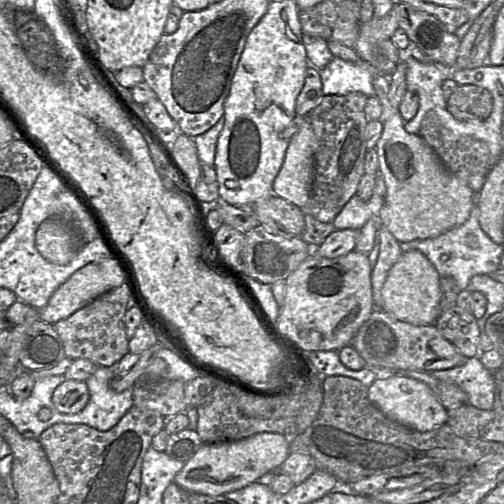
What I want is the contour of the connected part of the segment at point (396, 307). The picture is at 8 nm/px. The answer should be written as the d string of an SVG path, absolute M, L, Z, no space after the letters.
M419 250L403 252L389 270L382 287L381 310L393 318L413 325L435 324L441 314L440 275L432 262Z

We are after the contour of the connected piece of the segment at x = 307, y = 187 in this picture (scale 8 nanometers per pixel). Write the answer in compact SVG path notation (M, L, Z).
M310 115L289 141L283 165L273 181L273 193L302 209L311 194L316 136Z

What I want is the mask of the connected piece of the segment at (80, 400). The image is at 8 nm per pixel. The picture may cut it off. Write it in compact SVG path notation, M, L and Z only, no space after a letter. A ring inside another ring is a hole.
M65 380L54 391L52 402L60 413L76 414L89 401L86 381Z

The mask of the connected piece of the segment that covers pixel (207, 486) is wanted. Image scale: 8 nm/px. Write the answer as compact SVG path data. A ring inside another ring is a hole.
M261 432L236 441L202 444L174 478L183 489L208 496L223 496L280 469L290 454L290 440L275 432Z

